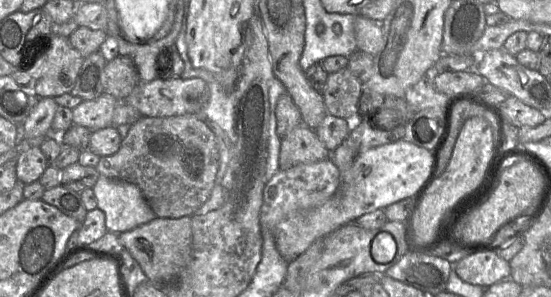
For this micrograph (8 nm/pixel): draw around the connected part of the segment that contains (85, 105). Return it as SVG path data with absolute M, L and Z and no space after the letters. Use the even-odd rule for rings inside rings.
M107 94L82 101L72 109L73 125L85 127L92 132L113 126L113 113L118 102Z

